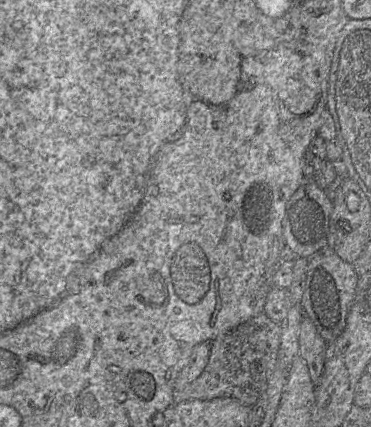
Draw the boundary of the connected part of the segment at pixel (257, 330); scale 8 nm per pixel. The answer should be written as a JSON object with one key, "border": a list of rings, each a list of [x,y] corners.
{"border":[[[264,312],[239,324],[211,342],[209,360],[201,375],[181,392],[173,389],[174,404],[228,397],[252,407],[265,392],[268,379],[278,365],[279,346],[280,325]]]}

